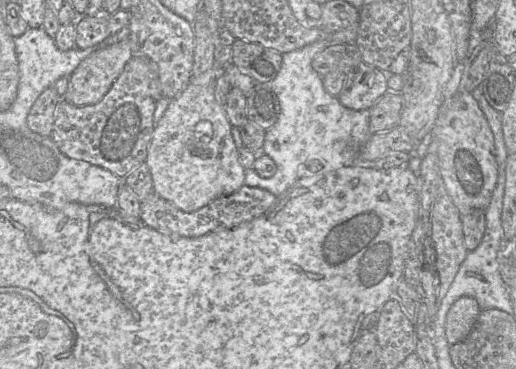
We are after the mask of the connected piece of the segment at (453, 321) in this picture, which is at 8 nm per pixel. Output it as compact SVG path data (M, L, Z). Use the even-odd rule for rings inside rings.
M469 296L457 299L446 316L446 338L450 345L464 340L474 328L481 313L478 302Z

